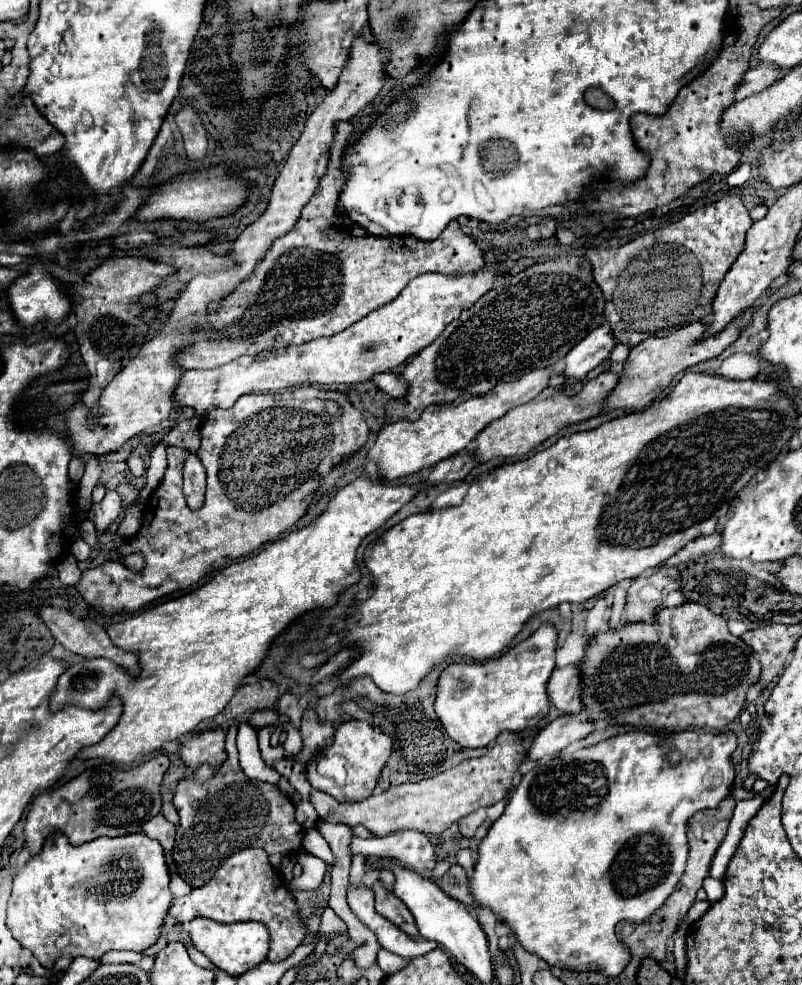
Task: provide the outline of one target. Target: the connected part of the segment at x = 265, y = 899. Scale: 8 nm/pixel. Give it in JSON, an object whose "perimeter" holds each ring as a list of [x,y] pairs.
{"perimeter":[[[249,847],[233,853],[223,865],[215,871],[213,879],[203,887],[193,889],[185,897],[177,897],[167,913],[175,925],[187,925],[195,917],[207,917],[219,923],[235,923],[235,921],[261,921],[267,925],[271,933],[271,951],[267,955],[269,961],[285,959],[293,953],[295,947],[303,943],[305,927],[297,917],[297,905],[287,889],[283,877],[269,865],[267,853],[259,847]]]}

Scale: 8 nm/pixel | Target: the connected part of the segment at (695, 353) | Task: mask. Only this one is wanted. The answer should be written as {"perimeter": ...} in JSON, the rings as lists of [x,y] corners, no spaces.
{"perimeter":[[[695,321],[667,337],[649,337],[645,341],[641,341],[637,347],[631,349],[627,361],[623,363],[623,369],[619,371],[619,381],[615,385],[615,389],[605,397],[603,401],[603,413],[607,411],[615,411],[615,409],[645,409],[663,389],[669,387],[669,383],[673,381],[673,377],[681,371],[685,371],[687,367],[713,359],[717,357],[727,345],[731,345],[737,339],[739,333],[739,325],[737,321],[733,321],[731,325],[727,325],[727,329],[723,329],[717,335],[711,337],[703,337],[705,333],[705,325]]]}

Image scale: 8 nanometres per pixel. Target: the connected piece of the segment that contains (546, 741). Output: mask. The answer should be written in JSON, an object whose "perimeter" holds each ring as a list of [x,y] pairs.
{"perimeter":[[[565,715],[557,717],[535,735],[525,753],[525,761],[539,761],[553,757],[573,741],[587,737],[591,731],[593,731],[591,721],[579,721],[577,717],[565,717]]]}

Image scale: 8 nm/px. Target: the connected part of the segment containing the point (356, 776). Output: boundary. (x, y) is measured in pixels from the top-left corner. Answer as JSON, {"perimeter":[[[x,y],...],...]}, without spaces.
{"perimeter":[[[353,719],[353,721],[341,723],[335,729],[335,737],[333,737],[333,745],[331,745],[331,753],[339,755],[339,757],[343,757],[347,761],[347,779],[345,779],[345,783],[335,783],[331,777],[319,775],[315,763],[309,765],[307,779],[309,779],[313,789],[329,793],[337,801],[363,801],[373,793],[373,789],[377,785],[377,779],[379,779],[385,763],[391,757],[391,751],[393,751],[393,741],[391,741],[389,735],[375,731],[365,721],[355,721]]]}

